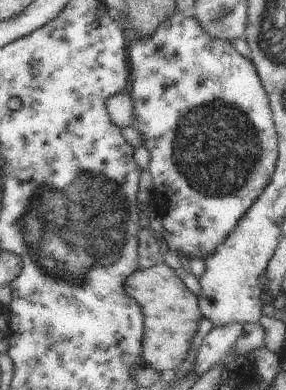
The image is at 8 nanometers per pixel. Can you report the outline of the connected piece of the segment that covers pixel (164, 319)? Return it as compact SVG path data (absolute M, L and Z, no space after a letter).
M165 261L158 262L148 269L139 269L128 278L127 290L144 307L146 322L144 338L144 358L145 363L165 372L172 373L177 370L193 348L193 340L199 332L199 326L206 316L203 314L200 305L200 297L191 292L191 288L179 278Z

